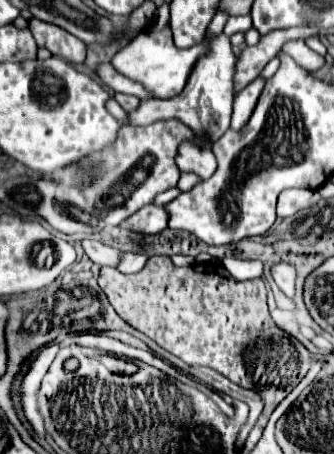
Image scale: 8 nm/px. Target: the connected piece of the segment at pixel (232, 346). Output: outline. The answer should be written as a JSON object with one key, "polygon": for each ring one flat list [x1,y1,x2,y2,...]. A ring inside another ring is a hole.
{"polygon":[[163,255,151,257,149,263,133,275,125,275,113,267,101,267,99,287,107,295,117,315,137,331,151,337,159,347,177,355,189,365,211,367,241,387,251,387,257,391,263,391,263,387,269,385,283,387,299,371,297,349,289,343,287,333,283,333,271,319,263,279,235,281,219,261,193,263,191,267,175,267,171,257]]}

